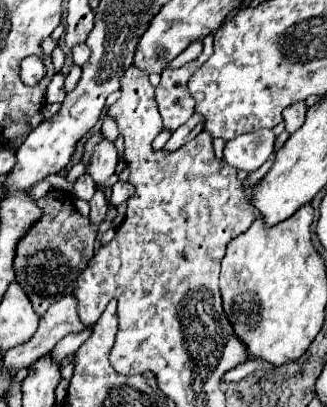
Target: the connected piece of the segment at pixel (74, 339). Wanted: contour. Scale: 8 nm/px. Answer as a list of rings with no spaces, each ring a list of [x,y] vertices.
[[[85,330],[85,332],[79,332],[79,334],[69,334],[65,340],[57,342],[57,346],[53,348],[53,360],[61,362],[61,360],[65,360],[67,356],[75,354],[77,348],[79,348],[89,336],[91,336],[91,330]]]

